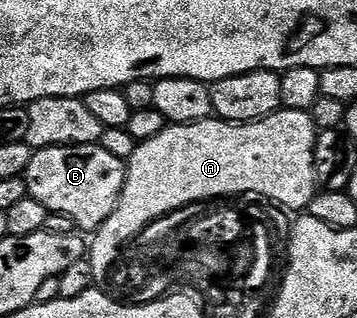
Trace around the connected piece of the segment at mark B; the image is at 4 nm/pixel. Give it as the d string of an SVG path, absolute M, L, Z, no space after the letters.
M102 144L36 149L25 174L27 192L47 208L48 214L68 217L80 230L98 231L119 206L127 183L127 167L128 162L109 155Z

